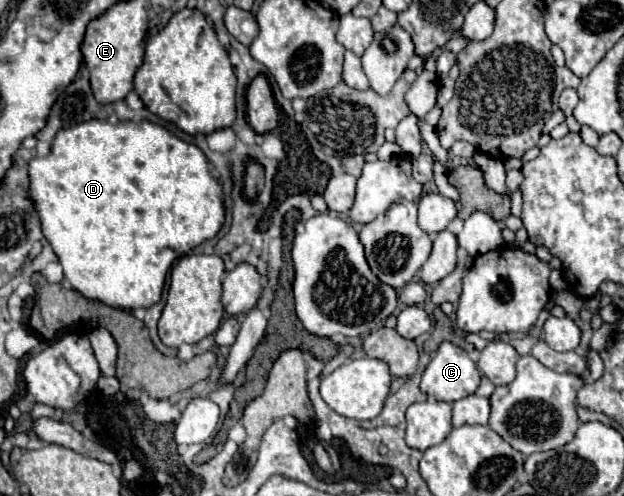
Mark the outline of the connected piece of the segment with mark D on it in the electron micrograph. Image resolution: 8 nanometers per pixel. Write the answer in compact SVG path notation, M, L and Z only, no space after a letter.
M88 120L82 124L76 124L74 128L64 128L56 134L52 142L52 152L46 158L34 158L30 160L30 198L34 200L34 208L38 208L40 220L42 220L42 232L48 238L50 246L60 258L60 264L64 268L64 278L72 284L74 290L84 294L90 300L100 300L112 308L120 310L134 310L134 308L150 308L162 298L162 290L166 284L166 274L170 272L172 264L190 254L196 246L200 246L206 240L212 240L218 230L224 224L224 192L218 178L212 176L210 164L204 156L204 152L190 142L180 140L170 130L166 130L160 124L142 120L142 122L118 122L108 124L106 120Z

